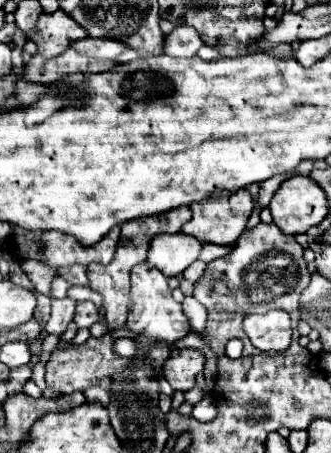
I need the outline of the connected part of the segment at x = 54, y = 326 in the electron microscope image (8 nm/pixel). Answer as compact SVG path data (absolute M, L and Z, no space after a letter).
M61 298L61 300L53 300L51 302L51 318L45 326L45 330L49 334L55 334L55 336L61 336L63 330L67 328L67 324L73 320L73 314L75 314L75 300L71 298Z

